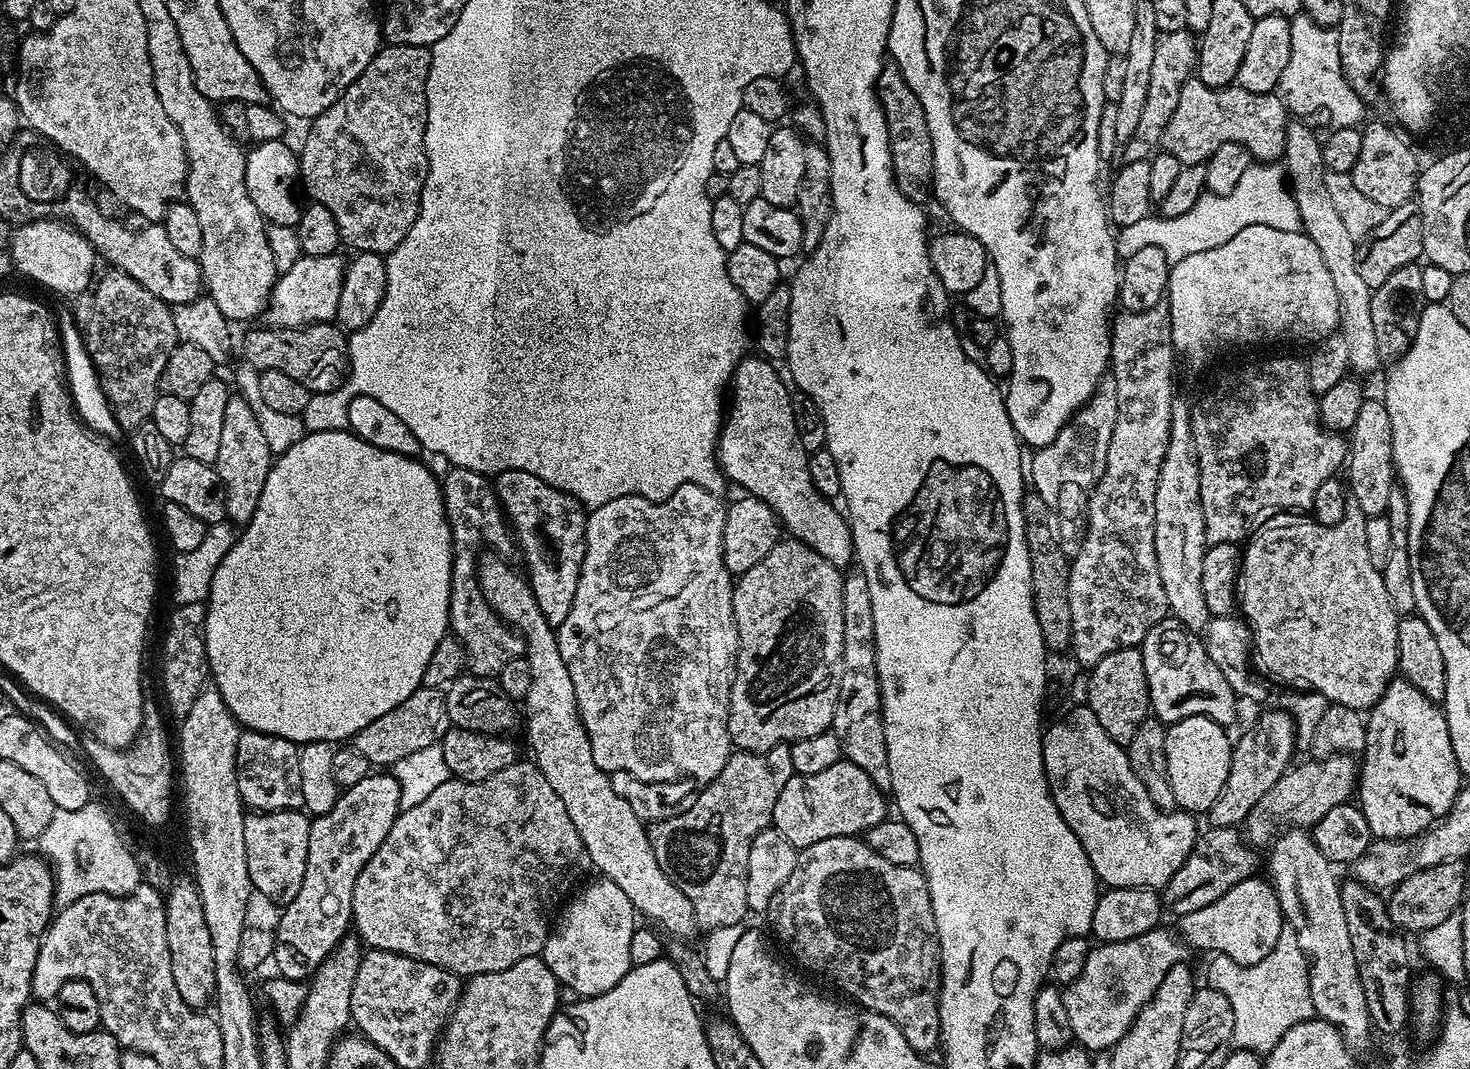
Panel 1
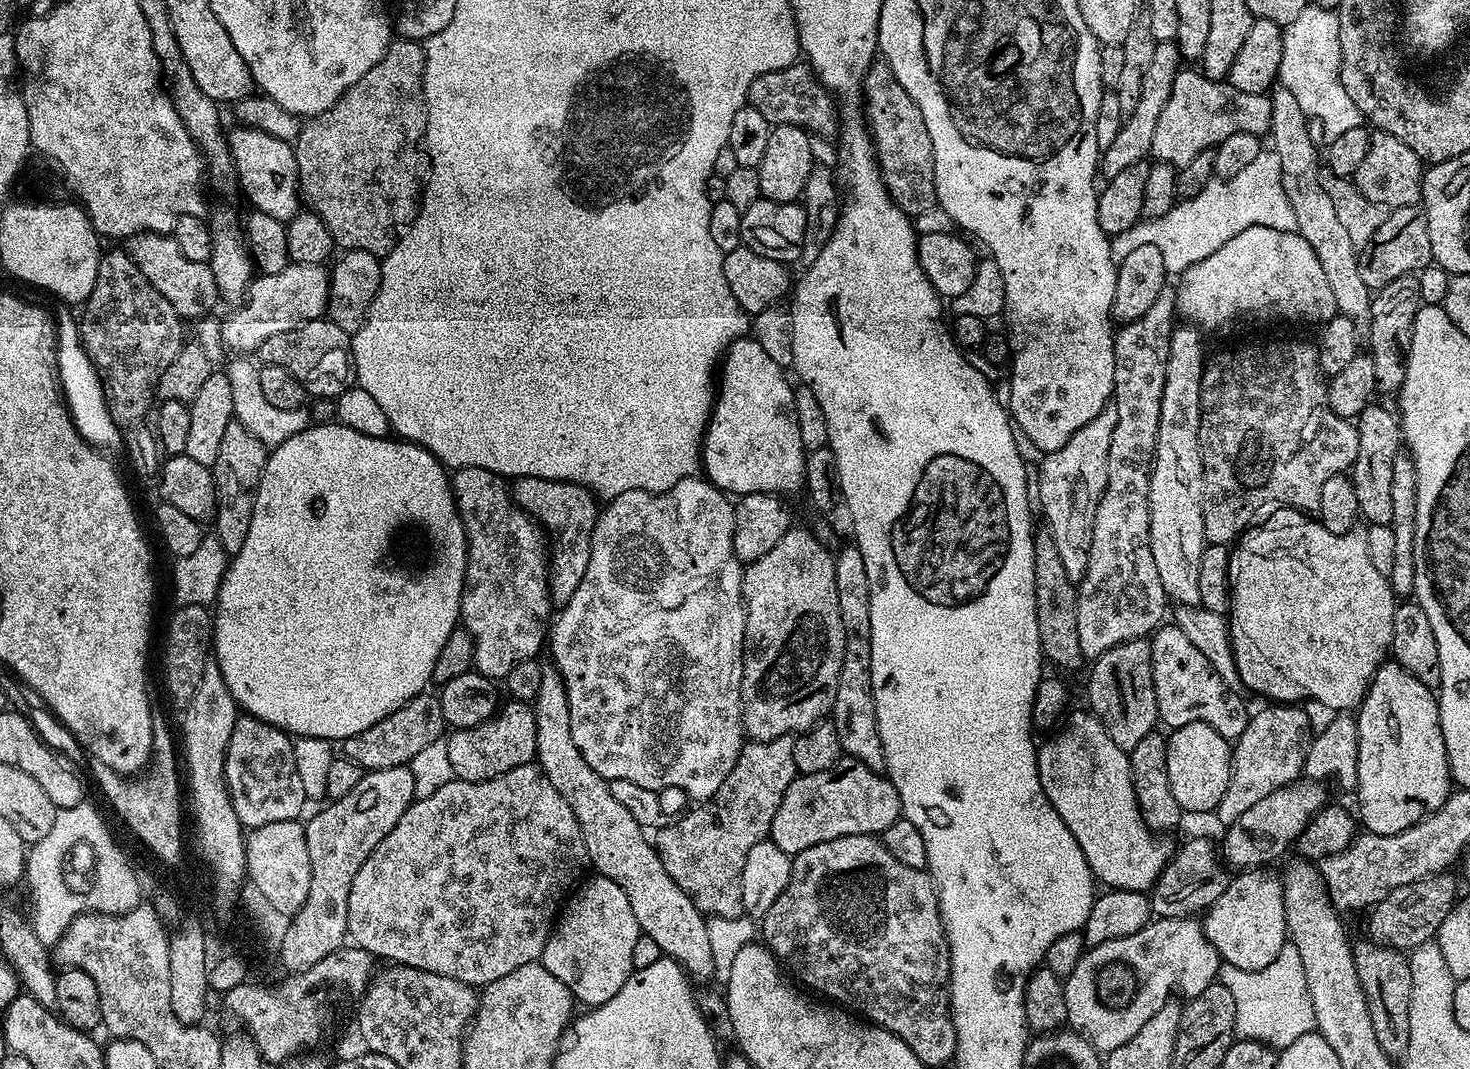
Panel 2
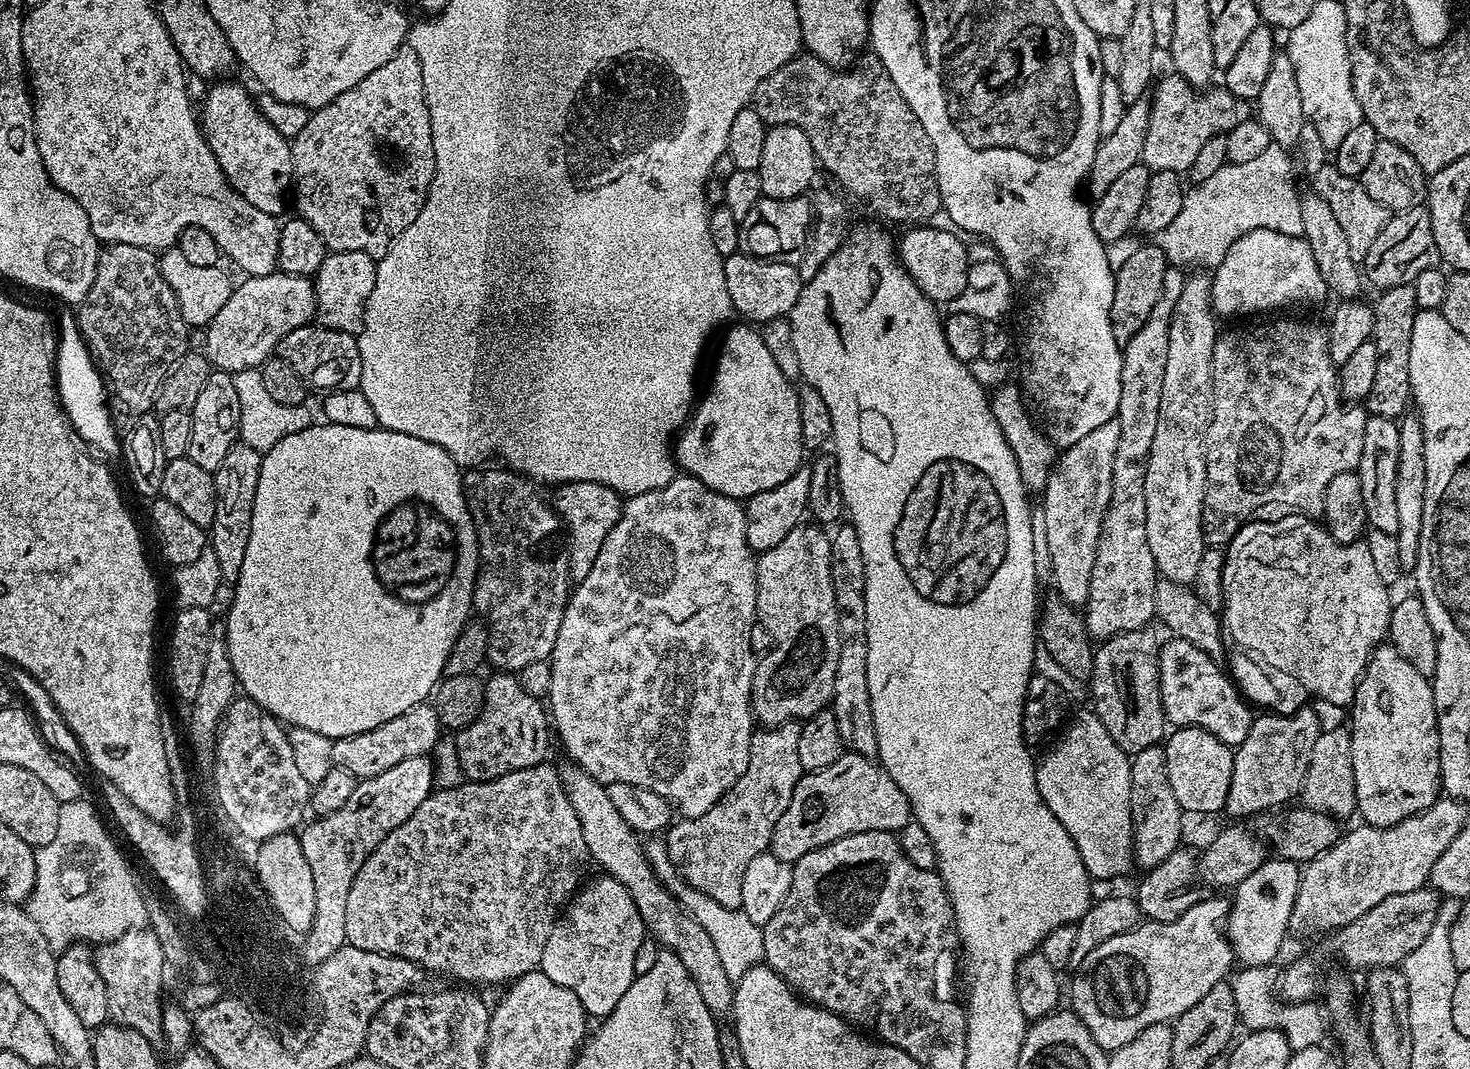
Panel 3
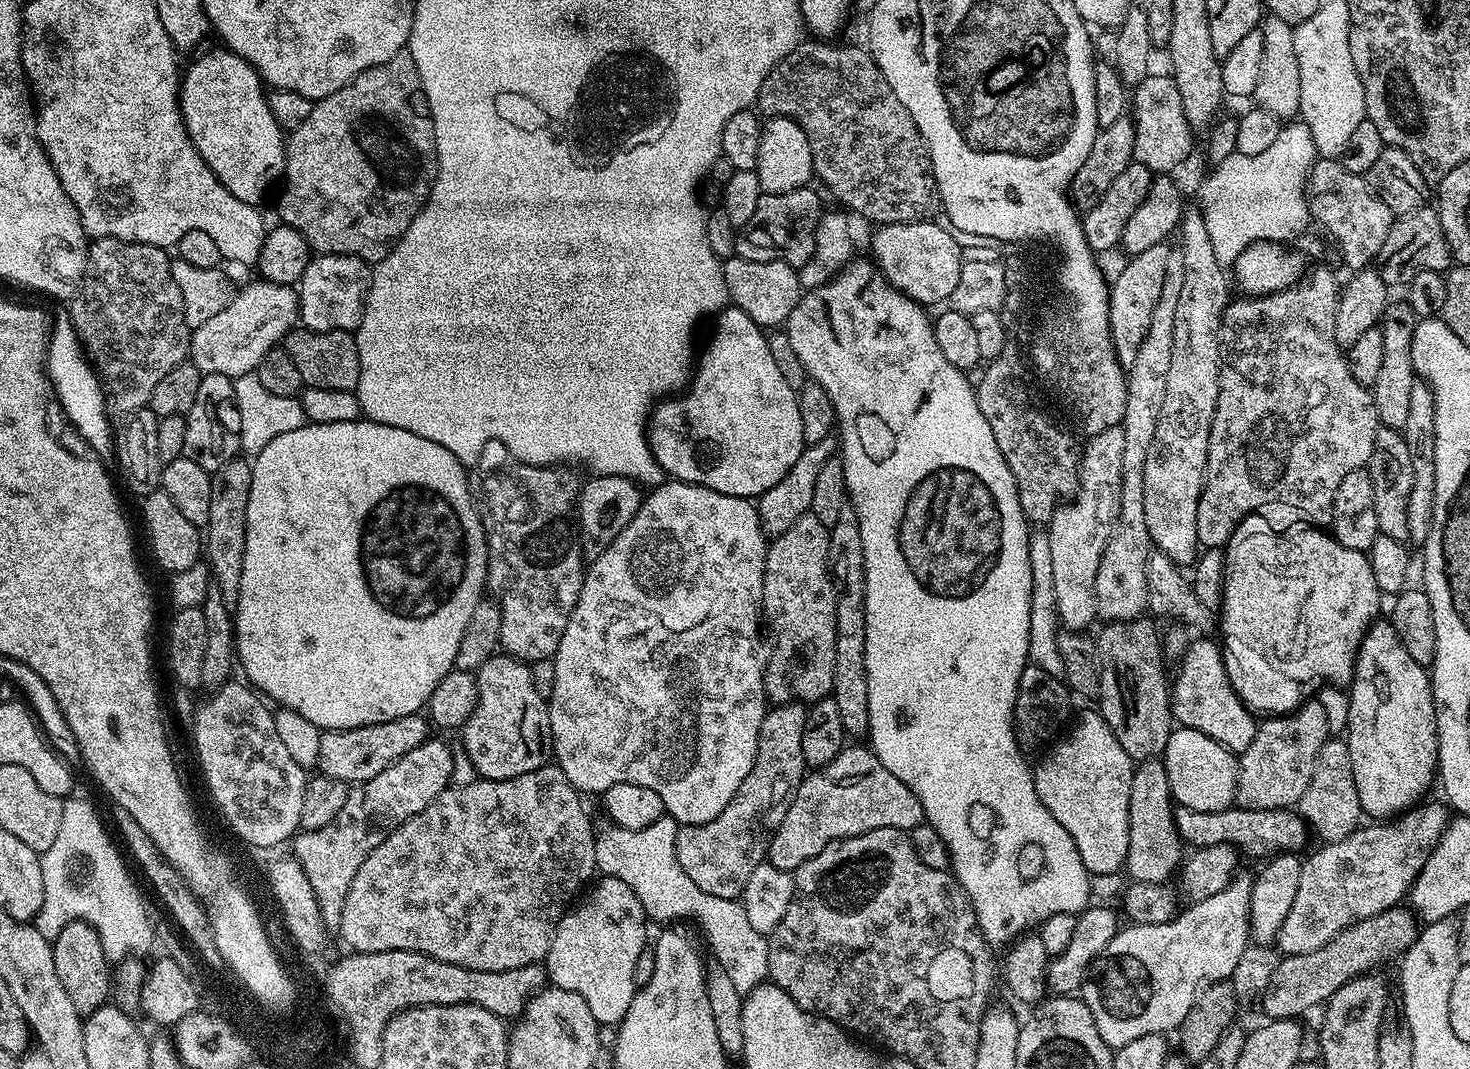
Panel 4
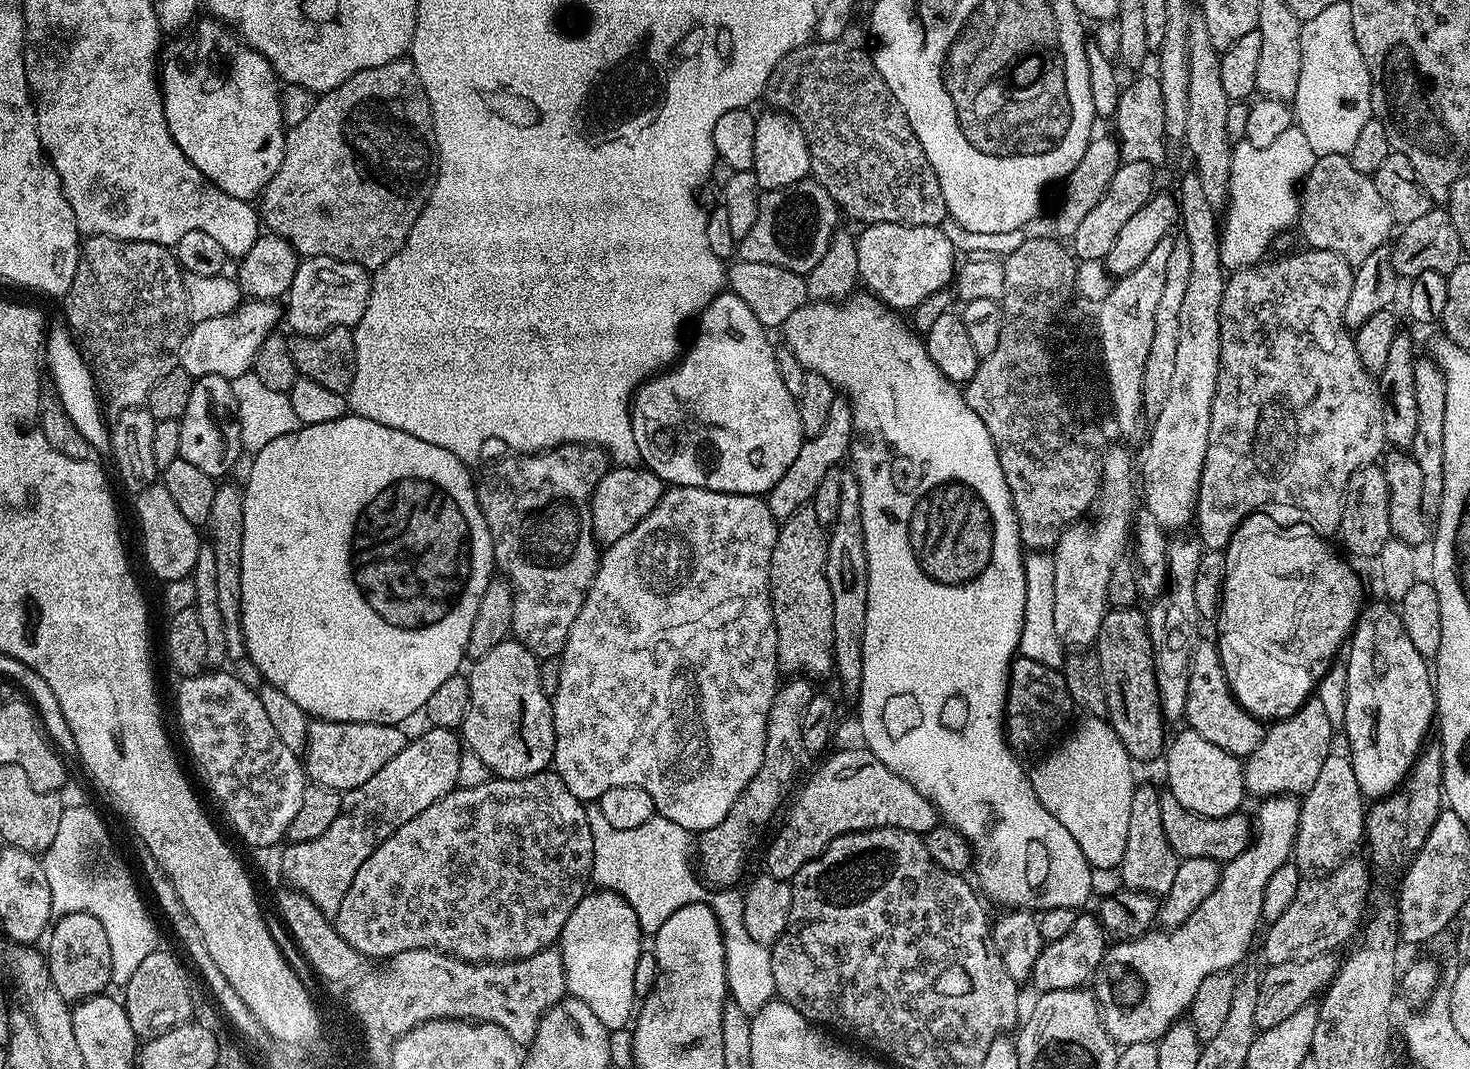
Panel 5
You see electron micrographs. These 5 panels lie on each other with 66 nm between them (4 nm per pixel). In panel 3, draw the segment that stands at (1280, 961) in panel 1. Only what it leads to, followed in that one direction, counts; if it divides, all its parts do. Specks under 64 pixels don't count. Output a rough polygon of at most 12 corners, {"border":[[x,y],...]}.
{"border":[[1245,967],[1231,977],[1245,1029],[1276,1028],[1293,1052],[1323,1041],[1315,1003],[1272,997],[1270,971]]}

